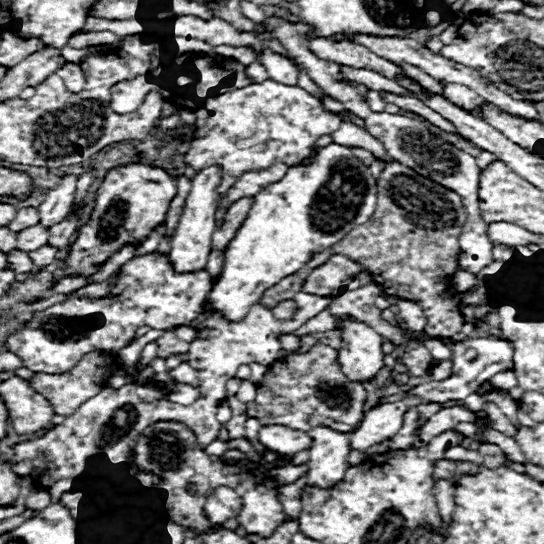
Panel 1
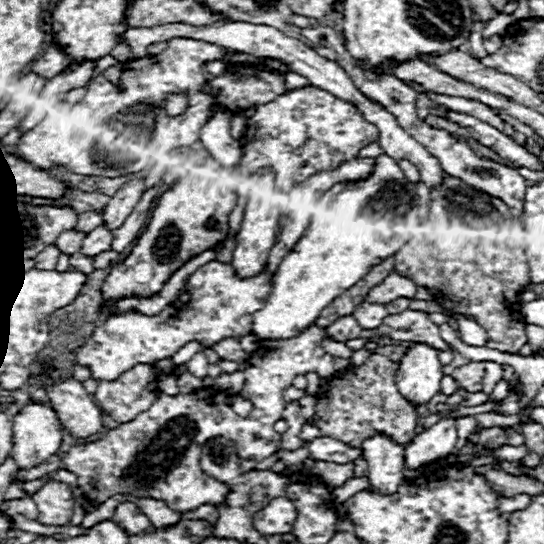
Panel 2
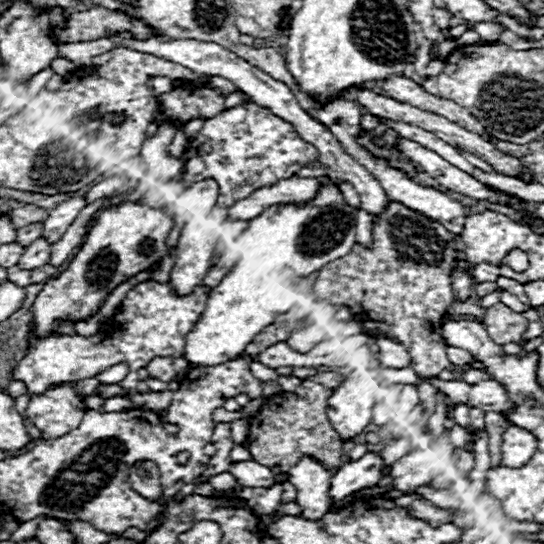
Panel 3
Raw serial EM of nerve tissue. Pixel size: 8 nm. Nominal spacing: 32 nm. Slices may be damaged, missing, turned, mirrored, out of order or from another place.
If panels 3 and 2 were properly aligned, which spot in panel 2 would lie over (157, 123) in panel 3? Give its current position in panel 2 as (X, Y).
(215, 109)

